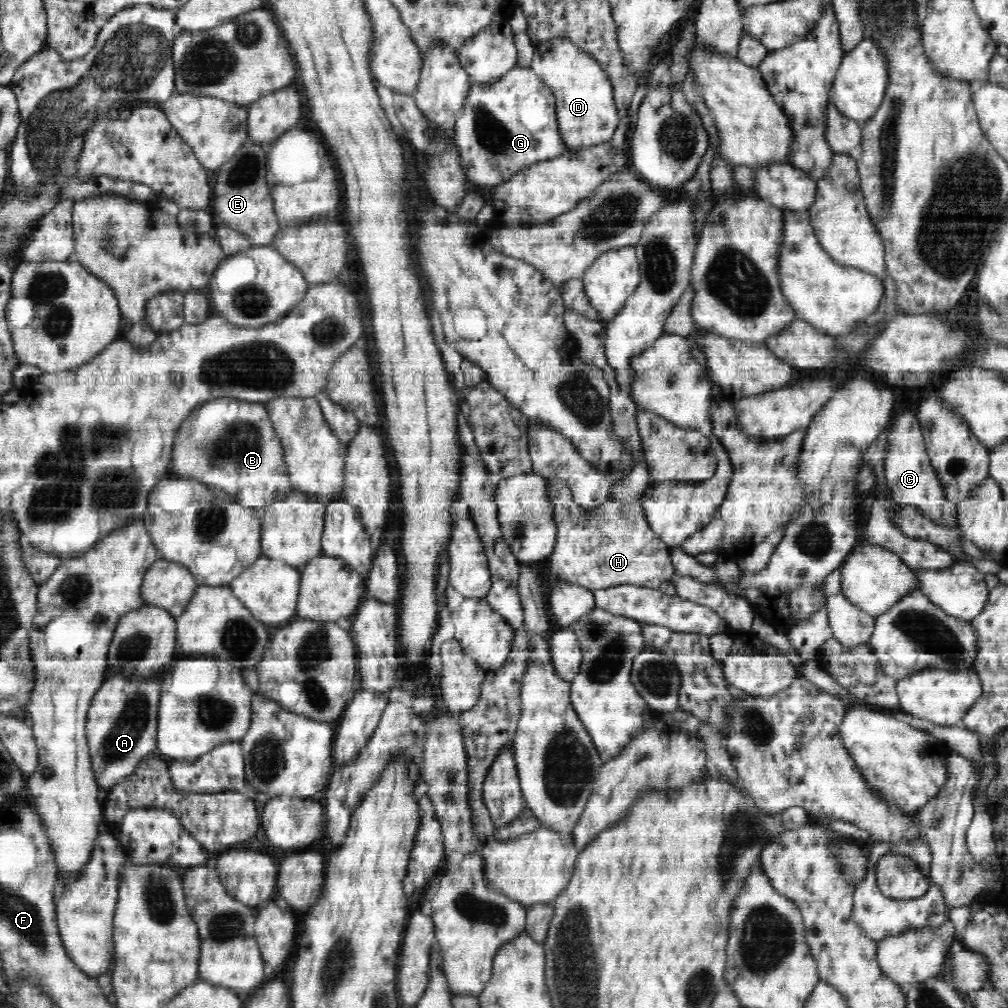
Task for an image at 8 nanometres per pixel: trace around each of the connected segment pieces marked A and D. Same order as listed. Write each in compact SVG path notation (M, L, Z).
M110 672L102 683L102 686L97 690L94 698L91 702L89 713L87 714L87 724L86 724L86 738L88 741L88 750L90 751L90 765L93 766L94 774L96 775L97 785L99 787L106 788L106 791L110 792L114 785L122 782L129 774L132 774L137 766L148 757L150 752L156 751L156 732L158 732L158 708L160 700L160 684L163 680L160 678L136 678L136 675L123 675L121 672Z
M554 37L534 45L533 71L553 90L557 102L557 123L567 149L589 147L611 140L620 117L614 104L612 83L590 53L578 49L566 37Z

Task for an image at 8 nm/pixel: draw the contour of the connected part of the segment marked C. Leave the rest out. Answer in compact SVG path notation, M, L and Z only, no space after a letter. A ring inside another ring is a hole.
M900 408L890 426L887 436L887 450L884 452L886 483L891 498L896 504L914 506L929 516L935 523L954 527L957 522L957 505L946 500L942 486L926 452L924 428L916 418L914 410Z

